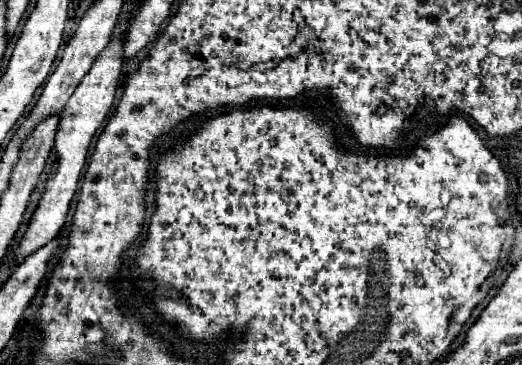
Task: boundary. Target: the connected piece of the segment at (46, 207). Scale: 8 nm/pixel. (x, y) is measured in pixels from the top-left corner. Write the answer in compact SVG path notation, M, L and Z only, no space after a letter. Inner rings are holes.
M120 20L114 28L114 38L110 40L108 48L104 48L104 52L100 52L100 56L96 58L96 62L92 64L90 72L84 76L84 80L78 84L76 92L72 94L72 98L68 100L64 114L60 118L60 128L56 132L56 168L50 174L48 182L46 182L46 190L40 198L40 204L28 224L28 230L20 242L20 252L18 252L18 260L16 264L20 264L28 254L32 254L34 250L38 250L40 246L44 246L48 240L52 240L60 228L66 222L66 214L70 208L70 202L74 198L74 192L78 188L78 178L80 172L84 168L86 162L86 154L88 154L88 146L92 136L96 134L98 126L104 122L104 118L108 116L108 110L114 102L114 92L118 86L118 78L120 78L120 68L122 68L122 42L120 42L120 34L124 32L126 22Z

